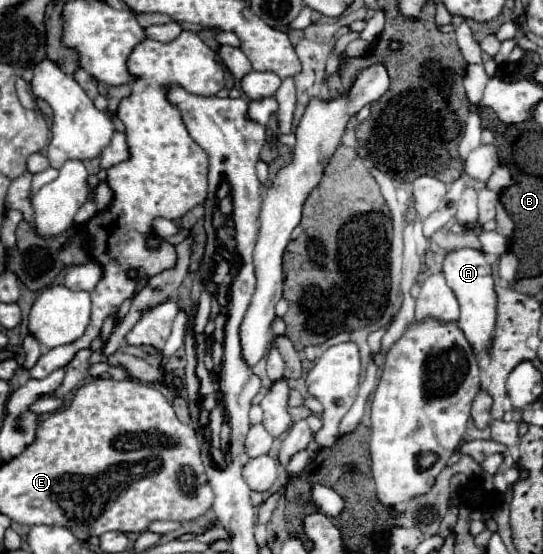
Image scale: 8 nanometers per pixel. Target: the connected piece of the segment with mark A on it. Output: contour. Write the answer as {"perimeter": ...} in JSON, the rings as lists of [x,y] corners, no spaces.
{"perimeter":[[[457,248],[447,254],[447,258],[443,262],[443,274],[461,306],[459,328],[463,328],[463,332],[465,332],[467,340],[471,342],[471,346],[475,348],[475,352],[487,350],[491,344],[491,332],[495,328],[495,306],[497,306],[497,294],[493,288],[489,262],[485,260],[481,250]]]}

